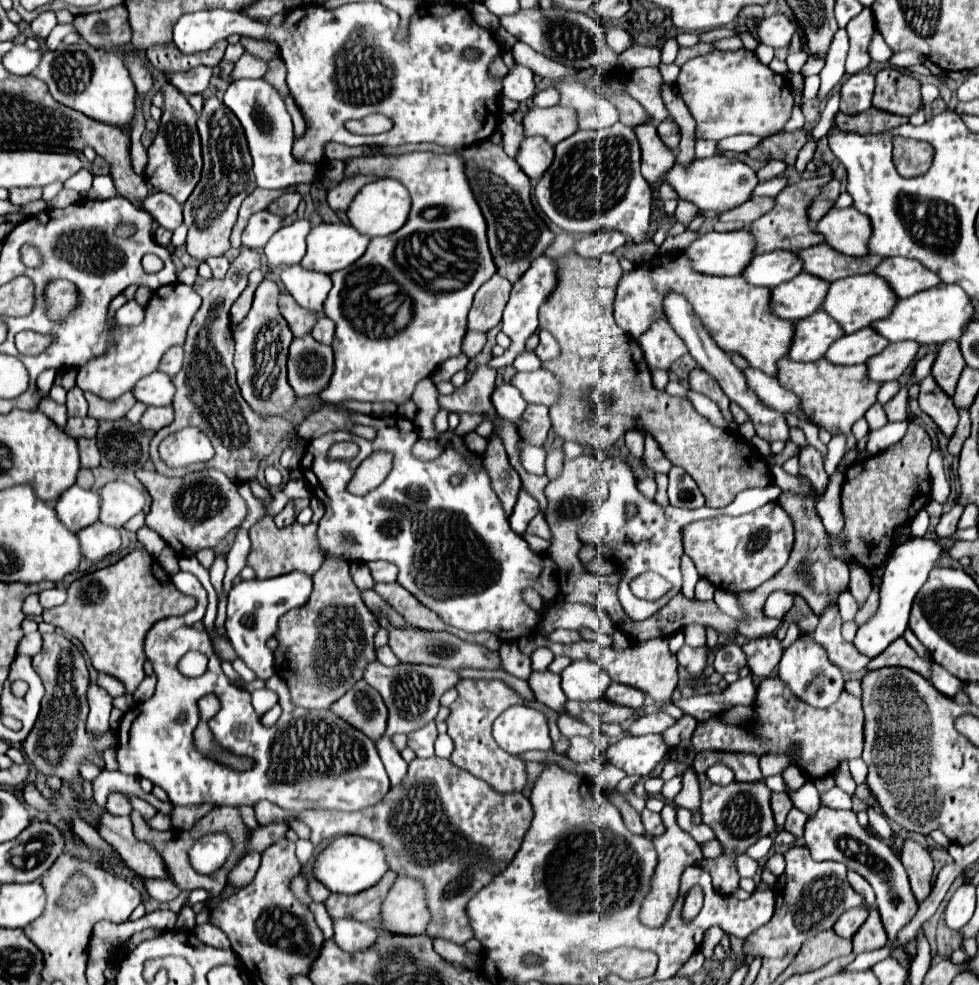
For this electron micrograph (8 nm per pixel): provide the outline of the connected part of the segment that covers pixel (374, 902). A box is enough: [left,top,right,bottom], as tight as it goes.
[324,870,396,922]

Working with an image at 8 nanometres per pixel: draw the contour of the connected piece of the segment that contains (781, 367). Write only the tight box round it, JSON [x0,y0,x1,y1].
[776,358,880,456]

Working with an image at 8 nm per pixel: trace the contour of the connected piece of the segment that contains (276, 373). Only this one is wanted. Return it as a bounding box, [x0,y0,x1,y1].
[234,278,296,418]

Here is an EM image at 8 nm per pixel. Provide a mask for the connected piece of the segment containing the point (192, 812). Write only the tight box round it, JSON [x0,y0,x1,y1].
[170,806,214,830]

